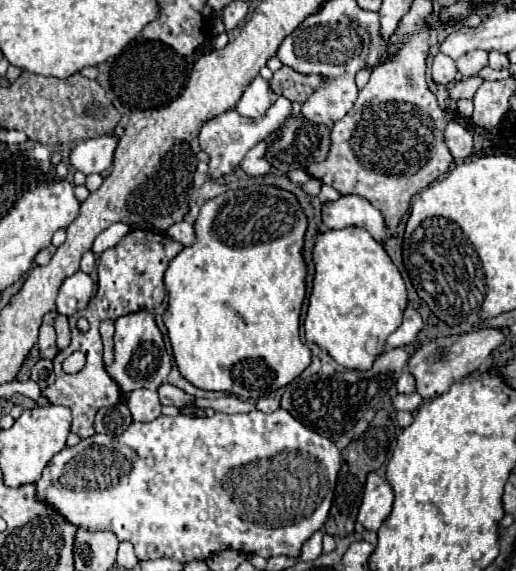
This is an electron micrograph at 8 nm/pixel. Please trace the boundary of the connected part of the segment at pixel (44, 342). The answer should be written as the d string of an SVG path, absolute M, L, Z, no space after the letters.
M50 313L44 317L42 327L40 327L40 337L38 337L38 349L40 349L40 357L42 359L54 359L58 353L56 347L56 333L54 333L54 317L56 313Z

